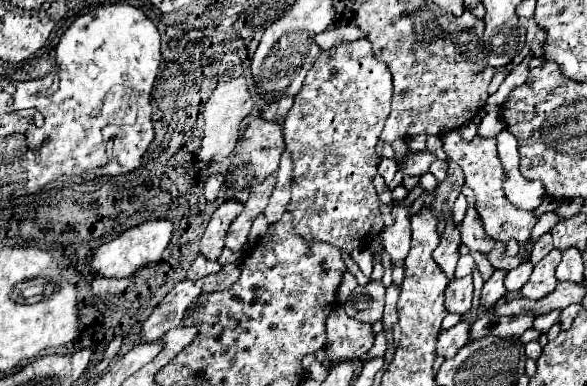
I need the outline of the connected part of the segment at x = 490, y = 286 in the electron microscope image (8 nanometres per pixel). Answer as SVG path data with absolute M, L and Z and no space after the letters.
M495 271L493 277L483 285L483 291L481 291L481 307L483 309L493 309L493 305L507 293L505 285L503 285L503 279L505 279L507 271Z

